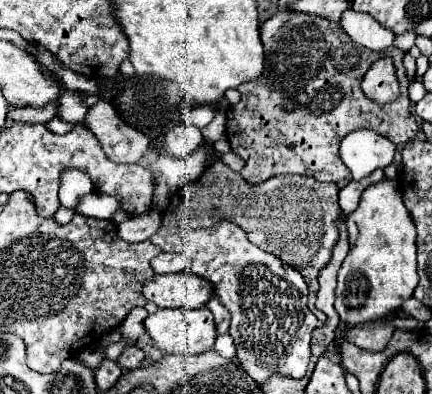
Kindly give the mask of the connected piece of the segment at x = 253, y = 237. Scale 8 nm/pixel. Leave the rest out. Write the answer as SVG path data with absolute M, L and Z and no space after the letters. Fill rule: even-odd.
M217 160L205 168L199 180L183 184L179 192L171 196L171 202L163 212L161 228L151 236L151 242L164 252L185 254L185 234L202 229L195 224L213 224L217 220L237 222L237 226L247 232L249 242L275 254L279 260L303 274L309 284L309 308L325 322L325 314L315 306L319 290L317 274L327 266L331 250L339 238L337 220L341 208L337 192L337 184L319 182L309 176L273 176L261 184L247 184L239 172L233 172ZM213 204L217 204L217 210L211 210Z

